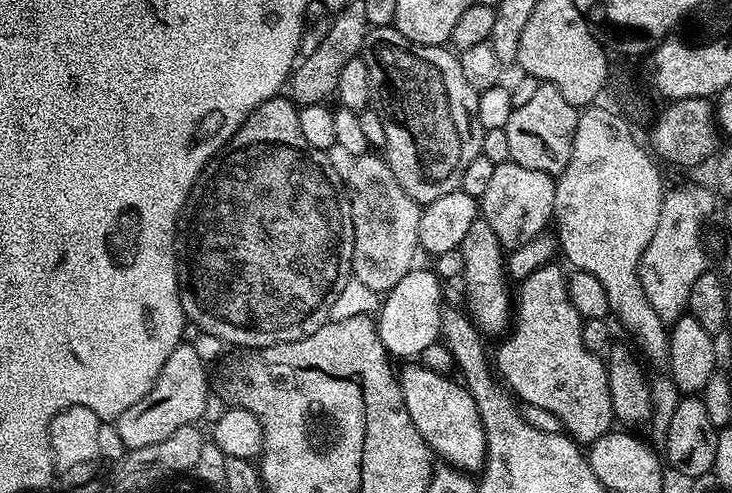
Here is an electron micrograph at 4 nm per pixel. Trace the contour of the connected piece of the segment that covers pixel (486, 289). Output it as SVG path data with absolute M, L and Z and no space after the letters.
M478 216L470 224L459 247L463 256L464 274L462 282L466 284L468 313L476 328L483 335L503 335L512 320L512 294L506 288L504 249L498 242L497 235L494 234L490 224L481 216Z

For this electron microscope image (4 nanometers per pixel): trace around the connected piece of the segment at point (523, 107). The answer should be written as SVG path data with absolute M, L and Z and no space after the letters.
M547 82L535 85L536 89L517 103L512 109L506 130L506 142L510 146L510 160L526 170L542 170L559 174L570 162L571 147L574 146L575 127L580 112L558 89Z

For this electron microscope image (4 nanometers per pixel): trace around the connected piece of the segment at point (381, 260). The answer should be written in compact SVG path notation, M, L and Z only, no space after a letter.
M380 154L360 156L352 164L348 176L346 172L346 191L348 201L352 203L352 221L354 222L354 250L352 251L352 275L358 281L370 286L378 294L386 294L412 271L417 263L416 252L420 248L418 242L418 218L421 205L416 203L402 186L398 186L398 178L390 170L388 161Z

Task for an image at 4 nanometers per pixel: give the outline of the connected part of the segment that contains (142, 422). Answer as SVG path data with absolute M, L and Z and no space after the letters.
M182 342L166 358L166 366L162 366L162 374L154 382L154 386L130 410L116 417L114 426L118 430L118 438L122 438L125 449L131 450L150 446L154 442L162 442L162 438L170 438L174 430L187 424L196 424L202 417L206 400L210 393L210 372L204 369L204 360L200 352L189 342Z

